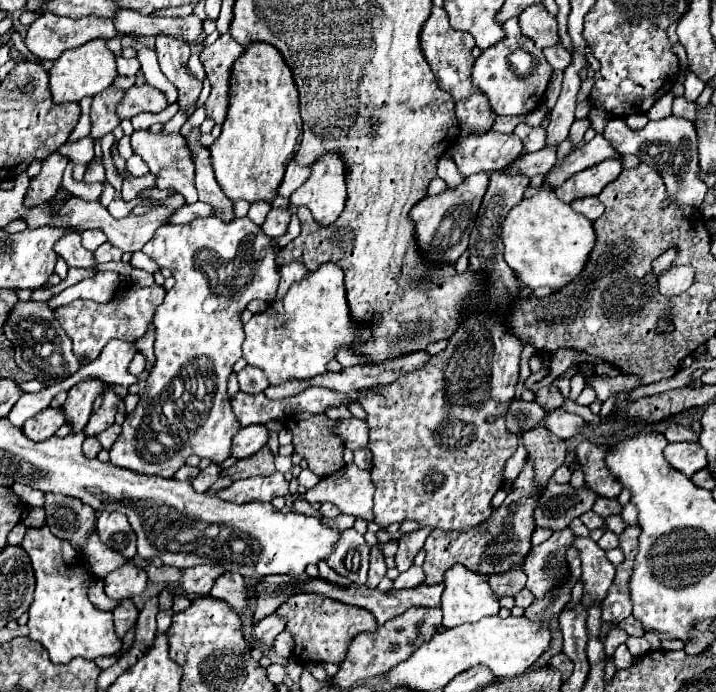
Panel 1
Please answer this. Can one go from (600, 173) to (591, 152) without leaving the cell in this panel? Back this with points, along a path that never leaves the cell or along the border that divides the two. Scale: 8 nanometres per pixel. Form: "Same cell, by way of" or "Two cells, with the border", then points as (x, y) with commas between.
Two cells, with the border (555, 191), (569, 180), (571, 176), (577, 174), (577, 172), (593, 167), (595, 164), (603, 162), (603, 160), (613, 159), (618, 155)

